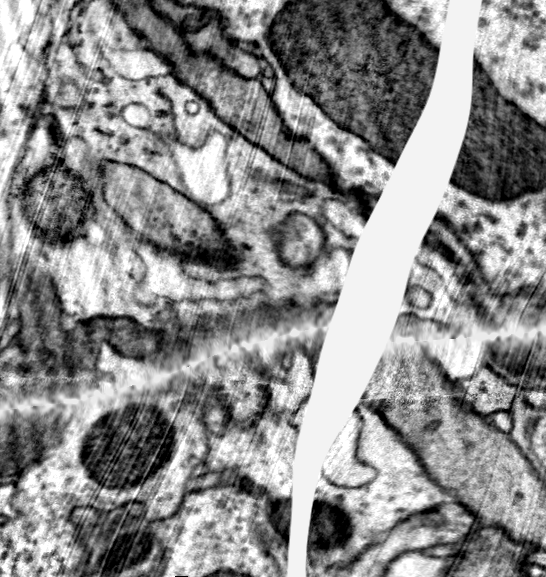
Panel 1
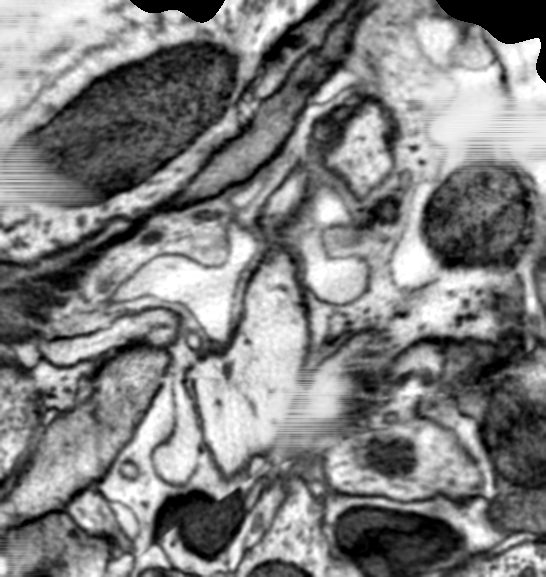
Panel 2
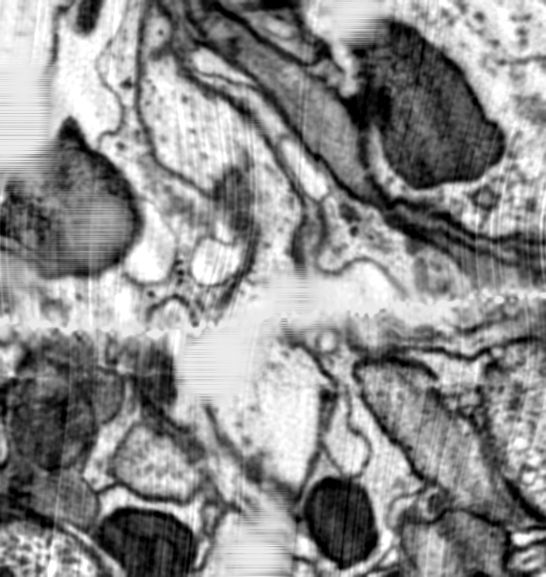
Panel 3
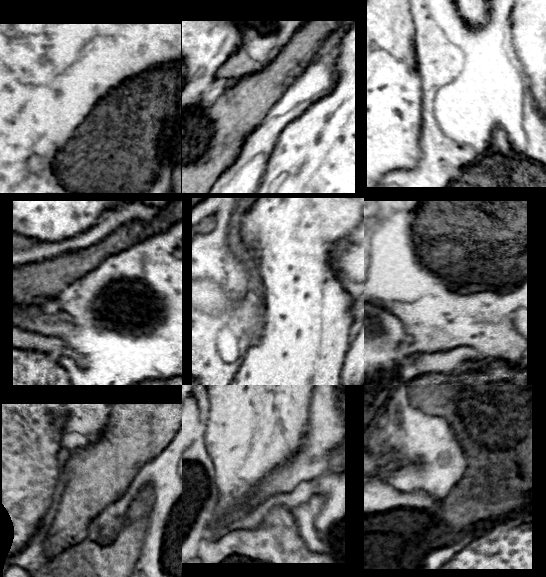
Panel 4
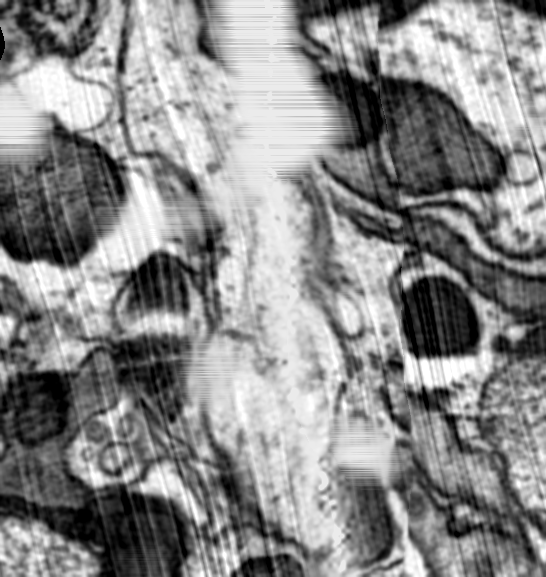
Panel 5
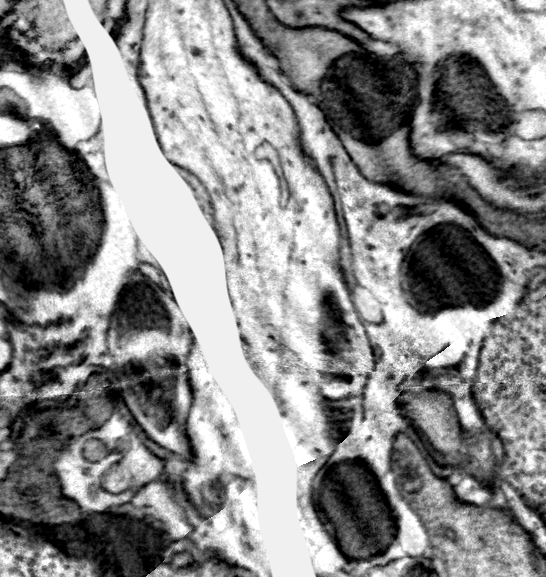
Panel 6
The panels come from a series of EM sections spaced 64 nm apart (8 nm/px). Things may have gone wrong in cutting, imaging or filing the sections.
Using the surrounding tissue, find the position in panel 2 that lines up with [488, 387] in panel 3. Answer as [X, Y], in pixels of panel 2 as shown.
[42, 391]

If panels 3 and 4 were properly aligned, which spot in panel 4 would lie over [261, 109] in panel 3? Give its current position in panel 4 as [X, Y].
[279, 130]

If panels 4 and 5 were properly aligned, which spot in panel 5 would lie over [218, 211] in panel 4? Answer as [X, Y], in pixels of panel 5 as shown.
[324, 194]

